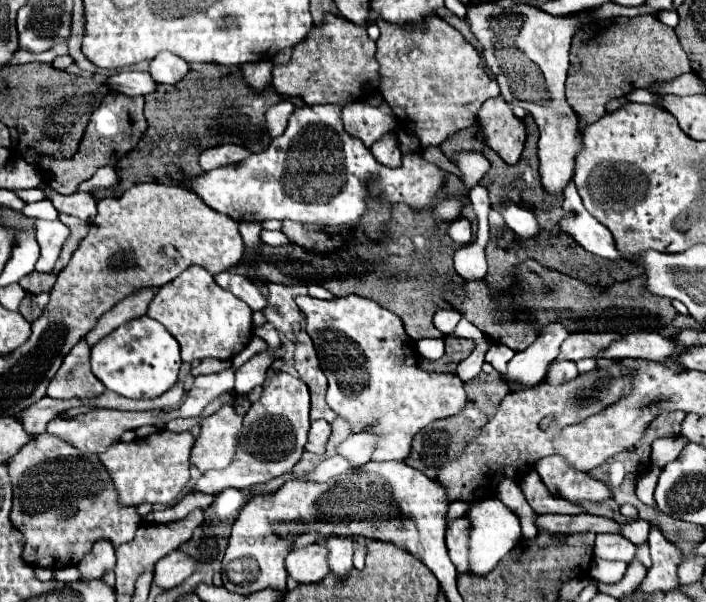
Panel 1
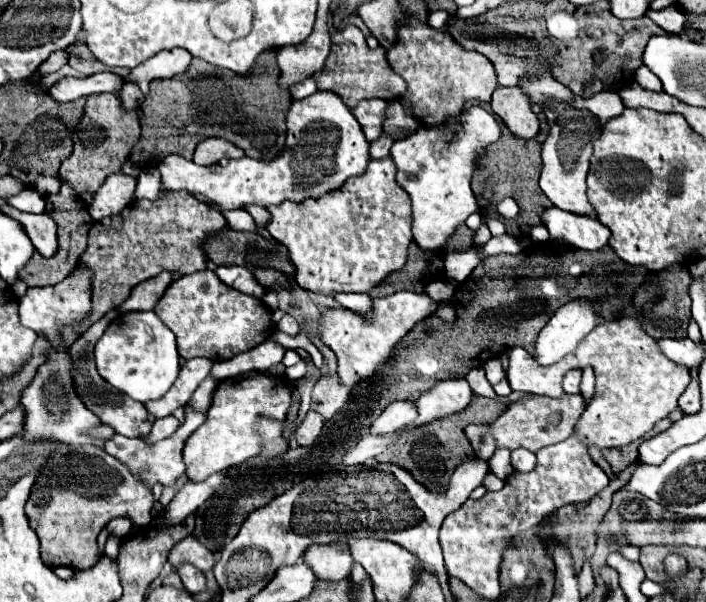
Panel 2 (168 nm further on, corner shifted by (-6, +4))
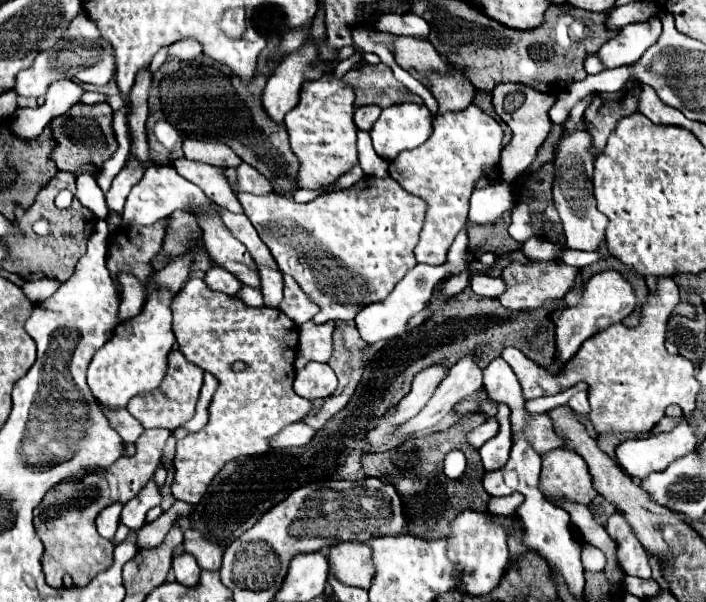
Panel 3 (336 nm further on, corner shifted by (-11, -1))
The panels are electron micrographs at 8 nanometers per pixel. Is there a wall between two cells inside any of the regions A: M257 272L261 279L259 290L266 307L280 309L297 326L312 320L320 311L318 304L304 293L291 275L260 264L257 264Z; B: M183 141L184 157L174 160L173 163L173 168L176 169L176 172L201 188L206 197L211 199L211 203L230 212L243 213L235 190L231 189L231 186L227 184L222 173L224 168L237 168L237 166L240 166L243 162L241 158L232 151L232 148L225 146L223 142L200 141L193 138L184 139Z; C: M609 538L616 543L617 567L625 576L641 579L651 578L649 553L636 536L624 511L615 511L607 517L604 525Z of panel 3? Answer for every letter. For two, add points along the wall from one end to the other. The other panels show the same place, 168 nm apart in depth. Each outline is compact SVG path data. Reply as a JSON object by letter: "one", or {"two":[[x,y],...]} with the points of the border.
{"A":{"two":[[283,274],[283,288],[282,296],[278,303],[279,308]]},"B":{"two":[[184,157],[197,162],[216,165],[222,169]]},"C":"one"}

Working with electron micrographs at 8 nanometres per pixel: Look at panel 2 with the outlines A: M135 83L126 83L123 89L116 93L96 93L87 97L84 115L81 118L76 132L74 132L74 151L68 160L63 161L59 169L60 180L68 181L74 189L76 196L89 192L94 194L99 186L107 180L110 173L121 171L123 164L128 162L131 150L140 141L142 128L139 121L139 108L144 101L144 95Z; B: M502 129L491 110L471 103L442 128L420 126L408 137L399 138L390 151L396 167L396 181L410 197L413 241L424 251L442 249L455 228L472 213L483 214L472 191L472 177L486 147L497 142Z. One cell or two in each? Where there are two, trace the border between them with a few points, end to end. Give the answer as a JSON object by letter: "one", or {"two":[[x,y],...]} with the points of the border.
{"A":{"two":[[118,94],[125,108],[136,107],[138,109]]},"B":"one"}

